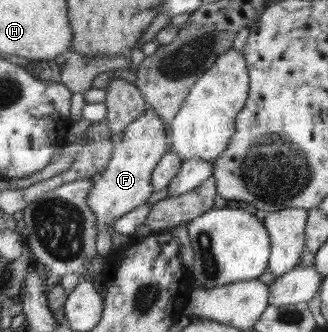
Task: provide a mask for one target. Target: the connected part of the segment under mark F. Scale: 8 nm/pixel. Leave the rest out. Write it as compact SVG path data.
M149 108L147 112L132 123L123 132L122 139L116 139L109 166L99 177L94 178L92 190L89 192L88 205L97 216L97 254L106 257L112 248L113 222L127 212L147 202L152 196L153 186L151 174L160 158L166 154L167 138L162 119Z

